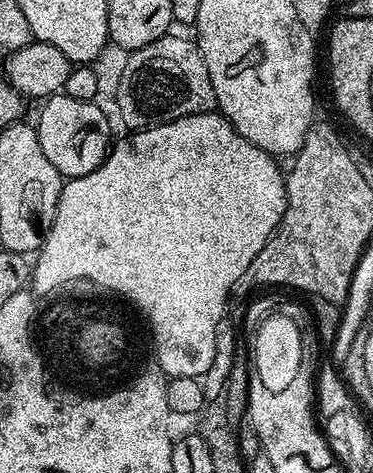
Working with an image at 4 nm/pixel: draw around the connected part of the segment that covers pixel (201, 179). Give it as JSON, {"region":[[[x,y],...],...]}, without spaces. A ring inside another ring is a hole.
{"region":[[[207,111],[201,115],[187,115],[178,117],[169,123],[159,123],[153,127],[136,129],[125,139],[117,139],[111,144],[107,157],[90,174],[77,179],[68,179],[58,197],[58,210],[52,222],[52,228],[44,239],[38,254],[34,259],[34,266],[30,271],[30,287],[36,293],[52,293],[61,285],[71,285],[77,281],[87,281],[97,287],[104,287],[108,291],[115,291],[117,295],[135,305],[150,328],[154,340],[156,360],[164,370],[165,376],[177,379],[202,377],[206,369],[214,361],[216,352],[216,334],[218,321],[226,317],[224,311],[228,307],[228,294],[239,284],[242,273],[262,253],[268,238],[276,232],[277,225],[282,221],[286,209],[286,175],[275,158],[267,155],[258,145],[246,141],[232,128],[231,123],[219,113]]]}

